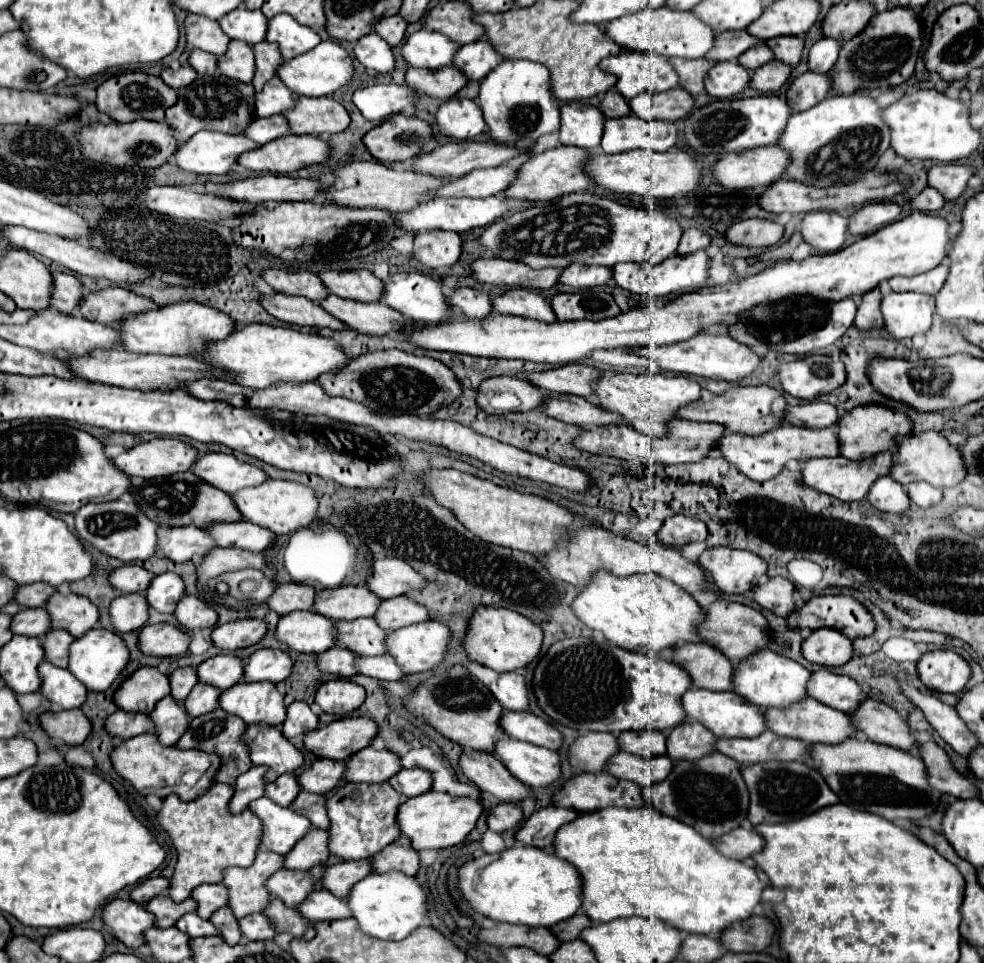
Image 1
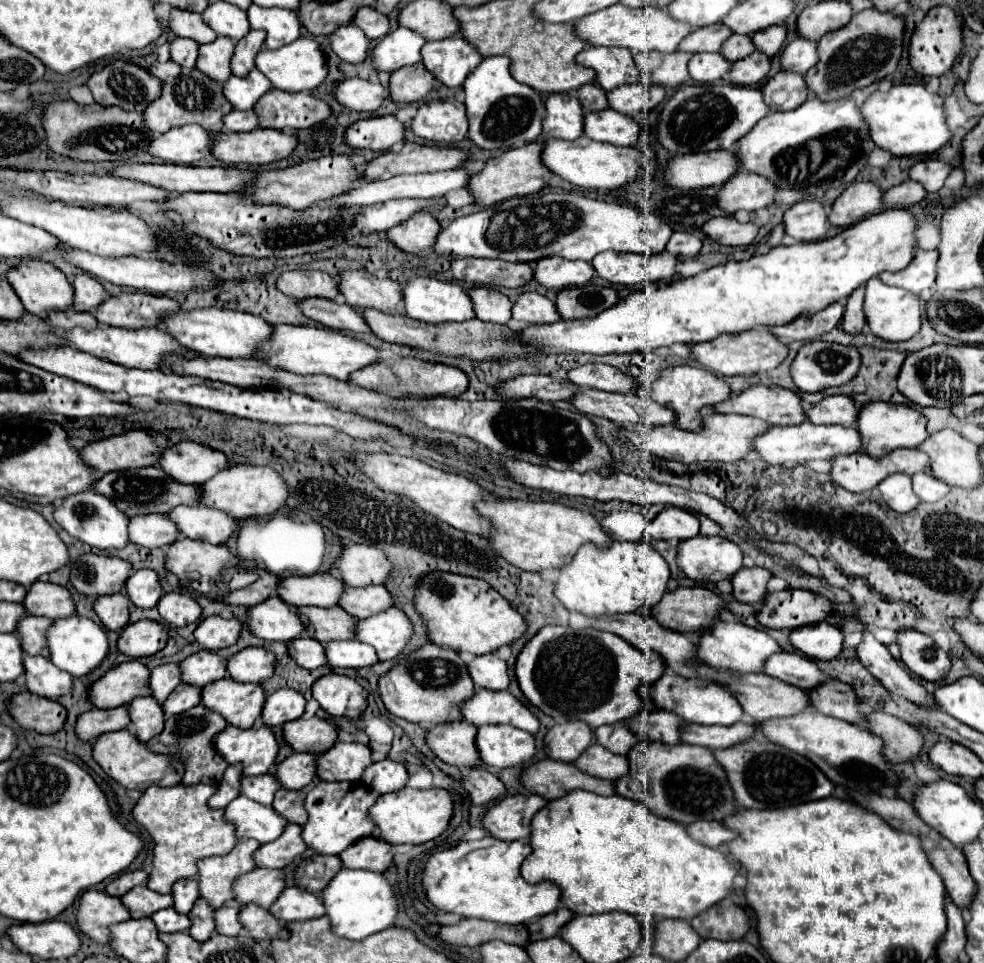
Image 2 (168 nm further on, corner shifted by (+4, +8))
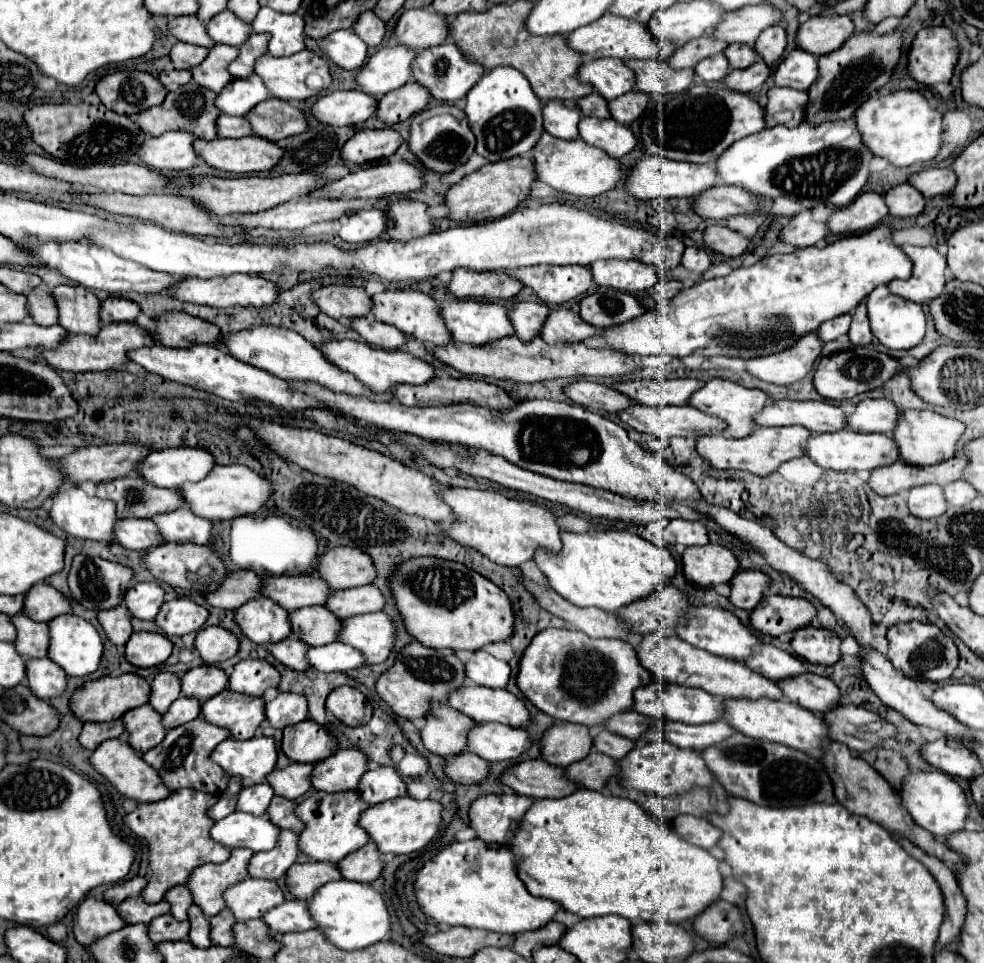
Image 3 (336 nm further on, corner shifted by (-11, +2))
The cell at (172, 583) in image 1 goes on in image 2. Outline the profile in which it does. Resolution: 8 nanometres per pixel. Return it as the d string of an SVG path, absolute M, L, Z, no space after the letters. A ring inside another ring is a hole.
M137 570L135 574L131 574L125 584L125 590L131 602L139 608L153 608L157 600L165 594L159 584L157 572L149 570Z

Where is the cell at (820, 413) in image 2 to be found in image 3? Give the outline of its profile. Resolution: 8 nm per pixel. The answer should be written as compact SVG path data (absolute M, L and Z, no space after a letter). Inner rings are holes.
M886 398L880 400L862 400L854 414L848 418L848 428L856 432L894 432L896 418L900 418L900 410L896 410L894 402Z

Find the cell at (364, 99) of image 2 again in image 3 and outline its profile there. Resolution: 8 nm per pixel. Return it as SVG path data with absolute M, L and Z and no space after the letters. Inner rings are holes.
M360 90L330 92L318 98L310 112L312 116L328 126L356 126L364 124L376 112L376 98Z

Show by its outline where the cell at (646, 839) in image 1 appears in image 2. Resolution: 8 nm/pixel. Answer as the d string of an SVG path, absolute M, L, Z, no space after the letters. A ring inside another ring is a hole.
M573 790L567 796L549 802L541 812L537 812L537 816L533 818L531 824L533 824L533 836L531 836L529 844L533 848L533 854L523 862L521 874L531 884L543 882L543 880L553 880L557 886L561 886L561 890L563 890L563 898L561 900L573 914L603 914L603 912L621 910L621 912L637 916L639 920L663 920L663 918L681 918L681 920L685 920L685 918L695 918L701 912L709 910L713 904L719 904L721 900L725 900L733 892L733 880L739 874L739 864L735 860L731 860L729 856L725 856L717 848L711 848L711 846L705 846L705 844L693 840L683 824L677 824L675 820L657 816L655 812L651 812L647 808L647 804L623 798L619 794L599 796L599 794L585 792L585 790Z

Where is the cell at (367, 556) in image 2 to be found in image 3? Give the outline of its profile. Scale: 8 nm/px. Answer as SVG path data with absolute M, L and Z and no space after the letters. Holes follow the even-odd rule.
M350 546L326 548L318 558L316 572L332 590L366 586L376 578L376 568L370 556Z

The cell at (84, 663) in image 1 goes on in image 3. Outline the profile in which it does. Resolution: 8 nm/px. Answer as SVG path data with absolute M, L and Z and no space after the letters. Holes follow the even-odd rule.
M62 614L48 622L48 632L50 632L48 658L54 660L56 664L60 664L68 676L88 676L98 668L104 646L102 646L100 634L96 632L96 628L90 622L86 622L80 616L74 616L74 614Z

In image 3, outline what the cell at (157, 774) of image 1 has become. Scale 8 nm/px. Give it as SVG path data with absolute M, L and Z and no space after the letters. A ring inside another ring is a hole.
M104 740L90 756L90 764L92 768L102 774L124 798L130 798L130 800L138 800L138 802L156 802L156 800L162 800L170 794L170 790L162 784L158 772L148 766L144 760L142 760L142 754L138 754L128 742L124 740Z

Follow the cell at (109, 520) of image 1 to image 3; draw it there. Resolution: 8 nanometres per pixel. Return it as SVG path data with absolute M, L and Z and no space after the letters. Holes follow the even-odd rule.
M68 486L52 496L52 506L48 510L48 516L54 520L58 528L64 532L84 538L84 540L106 540L112 542L112 530L116 524L116 506L110 500L102 500L96 496L88 496L82 488L78 486Z

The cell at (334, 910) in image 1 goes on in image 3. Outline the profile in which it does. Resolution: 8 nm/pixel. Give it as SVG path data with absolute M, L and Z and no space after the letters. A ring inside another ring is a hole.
M300 900L282 902L280 906L268 910L268 914L264 914L262 920L270 928L270 932L276 932L276 934L304 932L304 930L310 930L316 926L308 908Z

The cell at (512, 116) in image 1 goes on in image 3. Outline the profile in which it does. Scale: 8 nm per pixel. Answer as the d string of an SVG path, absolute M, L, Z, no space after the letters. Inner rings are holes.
M494 68L482 74L480 82L466 94L466 106L464 114L468 116L468 124L476 136L476 152L484 156L488 162L498 162L498 160L508 160L514 156L526 156L534 144L538 142L540 134L544 132L542 128L542 102L536 98L532 92L528 80L516 70L516 68Z

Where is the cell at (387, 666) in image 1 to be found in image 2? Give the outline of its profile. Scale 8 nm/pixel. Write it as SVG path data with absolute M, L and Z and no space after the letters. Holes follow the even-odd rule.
M359 640L327 642L325 654L329 666L339 666L339 668L367 668L379 662L377 652L373 652L369 644L363 644Z

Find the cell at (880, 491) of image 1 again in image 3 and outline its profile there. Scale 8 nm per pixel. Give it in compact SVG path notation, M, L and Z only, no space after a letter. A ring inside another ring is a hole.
M936 484L916 486L908 492L908 508L918 518L936 518L948 508L944 490Z

